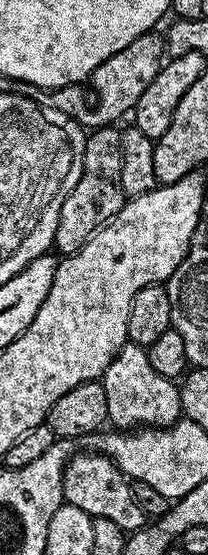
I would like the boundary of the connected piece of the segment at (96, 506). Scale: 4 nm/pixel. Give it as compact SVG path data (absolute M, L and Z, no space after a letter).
M91 449L73 454L64 467L64 503L82 509L93 519L114 521L121 531L131 533L145 526L144 510L132 495L132 483L116 468L116 462Z

